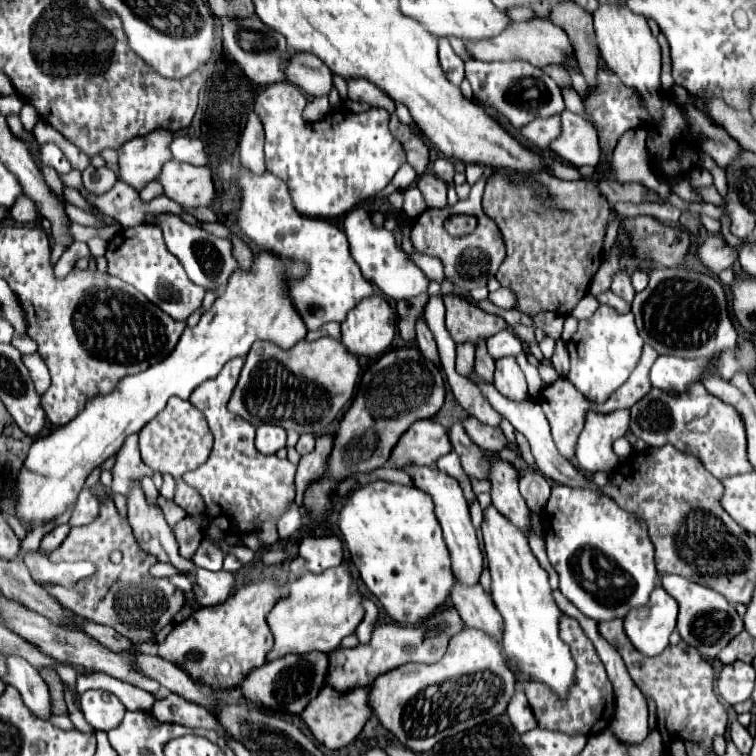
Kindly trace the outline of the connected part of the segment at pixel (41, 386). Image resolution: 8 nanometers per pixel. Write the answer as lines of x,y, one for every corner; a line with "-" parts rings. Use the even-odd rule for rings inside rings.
35,352
35,354
25,354
25,356
23,356
23,364
29,368
31,378
33,378
33,382
35,382
35,388
43,394
43,392
47,390
47,386
49,386
49,370
47,370
47,366
45,366
41,354
39,354
39,352

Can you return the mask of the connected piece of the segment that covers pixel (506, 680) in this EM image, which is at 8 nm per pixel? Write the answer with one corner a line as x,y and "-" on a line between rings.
465,628
449,640
449,648
441,662
409,662
381,674
371,686
369,702
373,712
379,714
381,724
391,730
403,746
413,752
427,752
447,736
501,716
507,710
507,702
515,694
515,686
517,680
505,662
501,644
483,630

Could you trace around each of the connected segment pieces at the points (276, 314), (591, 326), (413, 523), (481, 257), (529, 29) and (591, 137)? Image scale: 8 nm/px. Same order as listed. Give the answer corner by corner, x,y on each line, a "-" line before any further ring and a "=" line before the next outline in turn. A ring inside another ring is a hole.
273,254
255,256
253,270
231,276
227,290
215,300
211,310
201,316
201,320
195,328
185,328
183,338
179,338
175,350
163,362
157,362
155,366
151,366
145,372
139,372
139,374
119,380
119,386
115,386
115,390
111,390
111,394
97,394
95,398
89,398
85,408
69,424
57,428
55,432
51,432
45,438
35,440
29,450
29,456
19,472
19,478
17,478
19,518
23,518
25,522
31,522
31,524
55,520
55,516
59,516
69,504
73,504
77,500
77,494
81,492
85,478
99,464
103,464
107,458
115,456
129,434
137,434
151,418
155,418
165,408
165,404
171,396
179,396
179,398
187,400
199,384
215,378
219,374
219,370
231,358
245,358
255,340
271,340
271,342
283,344
283,348
291,348
291,346
295,346
295,342
303,340
307,334
307,328
305,328
303,320
299,318
299,314
295,312
295,308
287,296
287,286
285,286
287,276
303,274
303,270
305,270
303,264
297,264
291,260
285,262
281,258
275,258
=
601,304
591,318
579,320
577,332
567,342
567,350
571,354
571,370
567,378
589,400
603,402
625,384
641,356
641,348
643,340
637,332
633,314
619,314
615,308
=
373,480
357,486
337,514
351,560
367,590
399,624
415,624
441,606
453,588
453,570
431,496
413,484
=
481,176
481,180
477,180
473,186
471,186
471,194
467,200
459,200
455,206
447,208
445,212
447,214
475,214
479,218
479,224
477,228
463,236
463,238
453,238
447,234
447,230
443,228
445,224
445,216
443,216
443,210
439,208
427,208
411,226
411,242
413,246
423,252
423,254
429,254
429,256
437,256
441,262
443,262
443,268
445,268
445,276
455,280
461,288
465,290
473,290
477,286
485,286
489,278
495,276
499,264
503,262
505,258
505,244
503,244
503,238
501,238
501,232
499,228
491,222
491,218
487,218
481,210
481,196
483,196
483,188
485,188
485,178
=
531,18
523,22
511,22
511,26
507,26
507,30
501,30
497,38
485,38
481,42
465,42
465,48
467,52
473,54
475,60
493,62
493,60
523,58
523,60
529,60
533,66
543,68
547,64
563,64
565,62
563,56
565,52
571,50
571,42
567,34
553,22
545,18
=
563,110
561,134
551,140
549,148
563,160
575,166
597,166
601,152
597,144
597,132
581,116

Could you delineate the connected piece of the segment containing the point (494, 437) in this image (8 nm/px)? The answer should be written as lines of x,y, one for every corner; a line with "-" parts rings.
467,416
461,420
463,422
463,428
467,430
469,438
481,448
481,450
493,450
493,452
499,452
507,446
507,438
505,434
501,432
501,428
493,428
493,426
487,426
483,422
479,422
477,418
473,416

